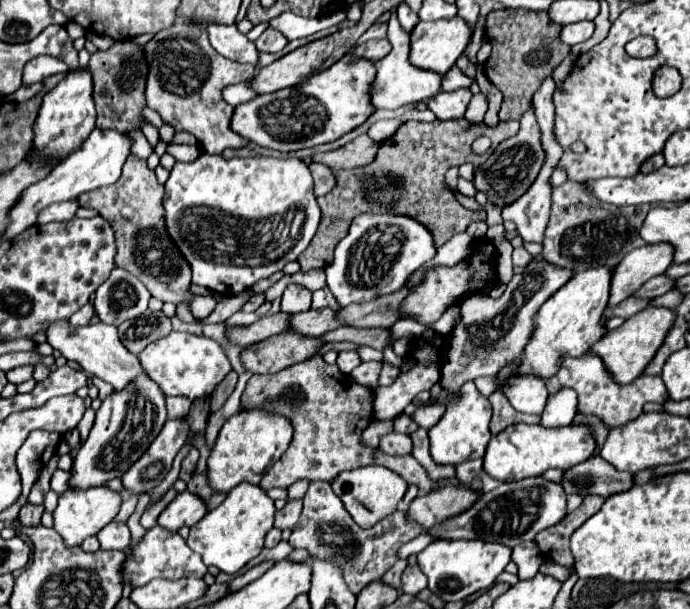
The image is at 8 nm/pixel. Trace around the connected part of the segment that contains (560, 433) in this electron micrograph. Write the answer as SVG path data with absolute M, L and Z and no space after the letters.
M513 425L509 429L501 431L499 435L491 437L491 441L487 445L483 467L493 479L509 483L509 481L521 481L525 477L537 477L551 467L563 469L563 471L571 469L573 465L589 459L593 455L593 451L595 451L595 437L587 425L567 425L567 427L555 427L555 429L549 429L543 425Z

